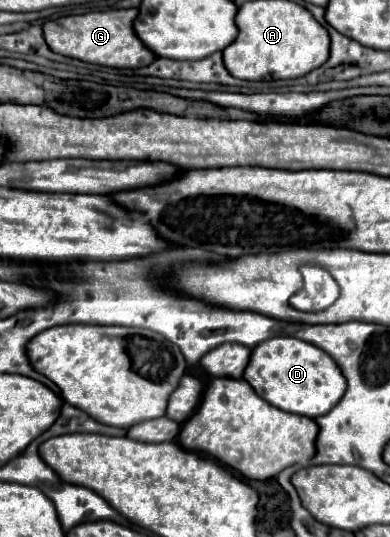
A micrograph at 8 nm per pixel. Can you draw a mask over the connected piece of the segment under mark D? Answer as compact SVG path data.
M278 336L260 342L250 354L244 380L274 408L308 418L326 414L346 392L346 378L342 376L338 364L324 350L294 336Z

